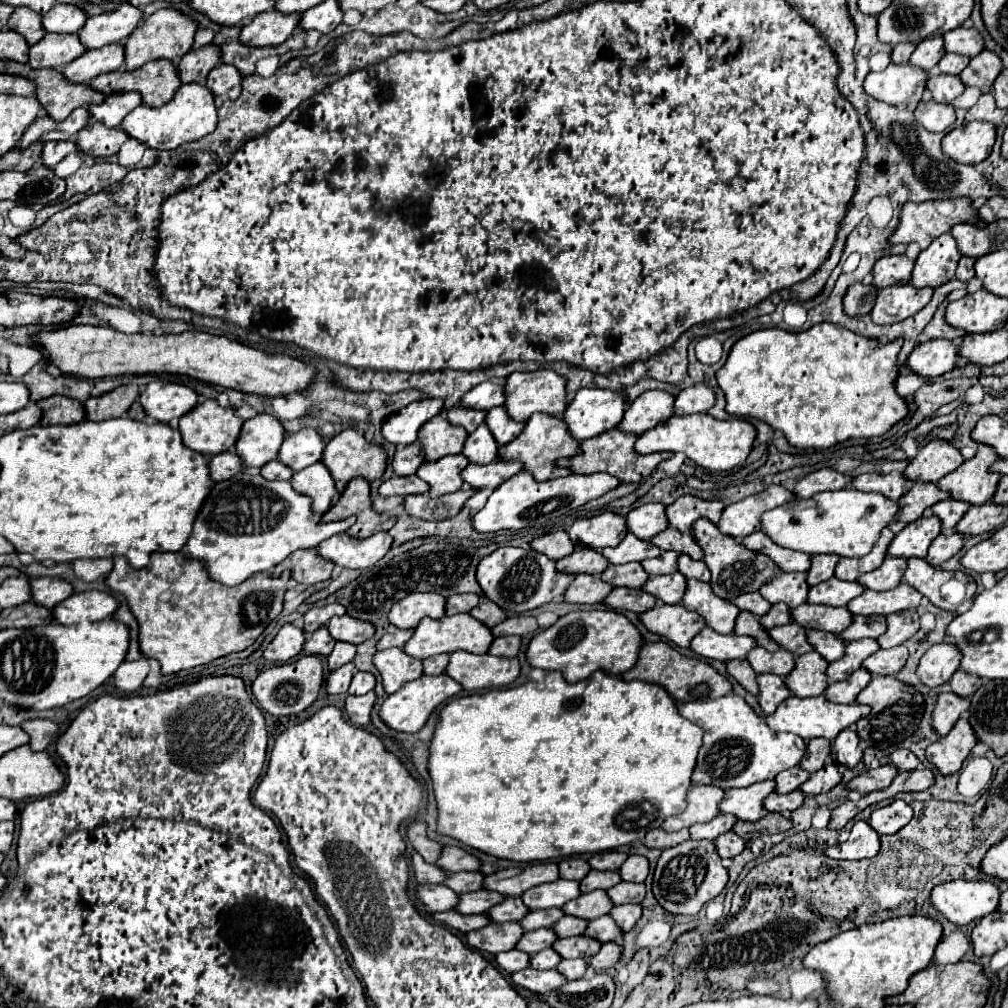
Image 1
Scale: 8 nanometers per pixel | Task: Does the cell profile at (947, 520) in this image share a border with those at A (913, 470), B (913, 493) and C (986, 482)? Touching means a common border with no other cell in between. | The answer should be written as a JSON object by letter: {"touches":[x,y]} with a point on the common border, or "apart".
{"A":"apart","B":{"touches":[937,502]},"C":{"touches":[961,500]}}

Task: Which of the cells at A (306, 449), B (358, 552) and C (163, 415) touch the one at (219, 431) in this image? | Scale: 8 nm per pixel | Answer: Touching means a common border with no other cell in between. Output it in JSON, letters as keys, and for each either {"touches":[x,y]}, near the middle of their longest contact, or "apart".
{"A":"apart","B":"apart","C":{"touches":[191,409]}}

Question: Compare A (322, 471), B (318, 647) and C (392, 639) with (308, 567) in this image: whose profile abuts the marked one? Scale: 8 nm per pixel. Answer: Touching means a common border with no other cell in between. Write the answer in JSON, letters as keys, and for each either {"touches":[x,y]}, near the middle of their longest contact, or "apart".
{"A":"apart","B":"apart","C":"apart"}

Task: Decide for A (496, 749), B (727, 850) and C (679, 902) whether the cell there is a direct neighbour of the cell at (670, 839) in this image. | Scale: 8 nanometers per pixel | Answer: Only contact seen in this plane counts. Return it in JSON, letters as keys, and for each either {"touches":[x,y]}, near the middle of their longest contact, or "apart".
{"A":{"touches":[649,831]},"B":"apart","C":{"touches":[676,844]}}

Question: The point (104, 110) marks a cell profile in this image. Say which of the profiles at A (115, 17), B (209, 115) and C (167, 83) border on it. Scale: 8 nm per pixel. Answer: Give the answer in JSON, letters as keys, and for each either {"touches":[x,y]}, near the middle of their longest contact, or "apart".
{"A":"apart","B":{"touches":[128,114]},"C":{"touches":[127,92]}}

